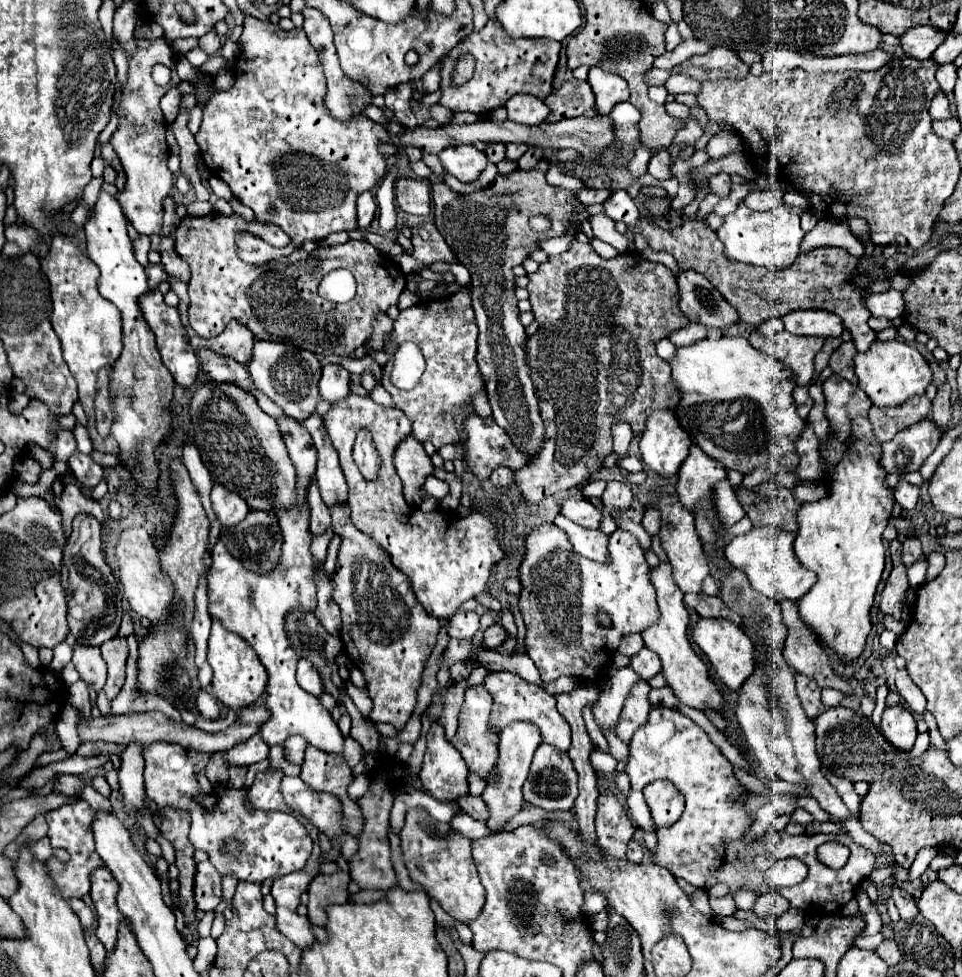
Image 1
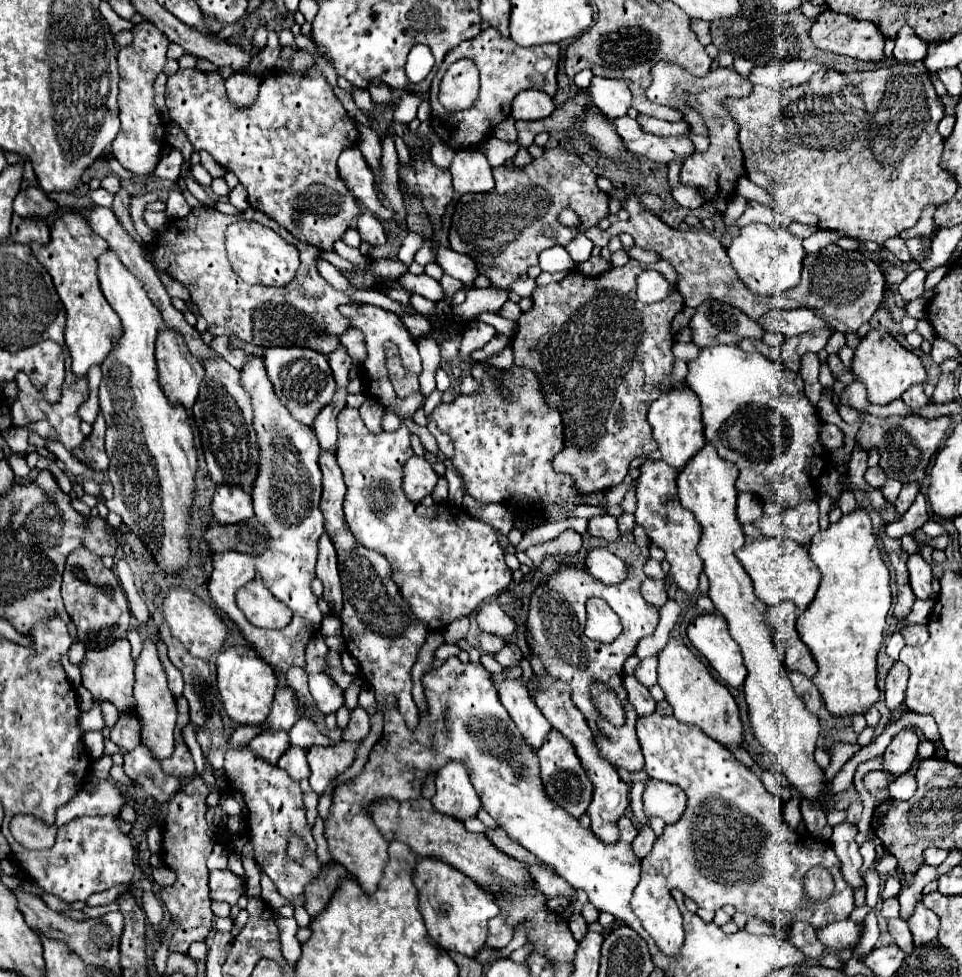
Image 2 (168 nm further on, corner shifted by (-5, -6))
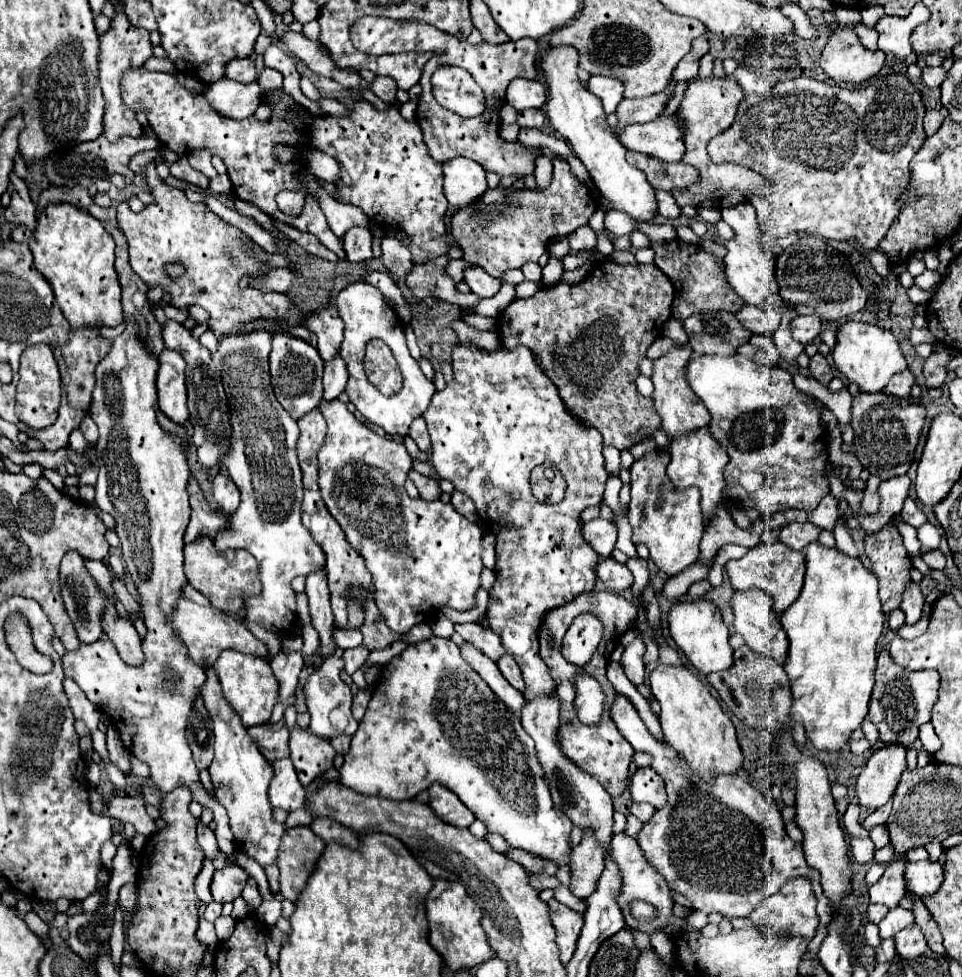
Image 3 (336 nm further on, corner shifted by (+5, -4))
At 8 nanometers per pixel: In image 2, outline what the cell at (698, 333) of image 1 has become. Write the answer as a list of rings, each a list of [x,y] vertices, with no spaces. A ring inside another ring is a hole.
[[[675,343],[673,355],[675,359],[681,359],[681,361],[693,361],[699,355],[699,349],[693,343]]]

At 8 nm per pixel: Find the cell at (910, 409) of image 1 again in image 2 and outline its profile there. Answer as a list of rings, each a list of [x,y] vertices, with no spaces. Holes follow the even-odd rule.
[[[911,385],[911,389],[907,389],[907,393],[903,393],[901,397],[905,401],[905,405],[909,405],[911,409],[921,409],[925,405],[929,405],[931,401],[925,397],[923,393],[923,385]]]

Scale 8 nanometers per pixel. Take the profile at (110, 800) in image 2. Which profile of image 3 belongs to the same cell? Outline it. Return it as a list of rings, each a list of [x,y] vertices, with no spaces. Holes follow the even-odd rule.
[[[113,795],[109,805],[105,807],[105,813],[109,817],[119,819],[121,823],[133,823],[135,831],[149,837],[153,831],[157,831],[157,825],[151,823],[151,817],[145,813],[145,803],[133,797],[121,797]]]

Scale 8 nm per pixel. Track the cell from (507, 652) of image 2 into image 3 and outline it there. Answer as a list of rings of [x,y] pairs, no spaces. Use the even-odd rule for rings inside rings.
[[[503,655],[501,659],[497,659],[497,667],[499,671],[503,673],[503,677],[519,691],[525,689],[525,683],[523,683],[523,677],[521,677],[521,671],[519,671],[519,665],[515,663],[515,659],[511,655]]]

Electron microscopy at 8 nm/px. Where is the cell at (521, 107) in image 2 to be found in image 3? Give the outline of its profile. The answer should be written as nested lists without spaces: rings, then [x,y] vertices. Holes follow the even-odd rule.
[[[515,79],[505,95],[507,103],[511,107],[515,107],[517,111],[525,111],[525,109],[539,109],[545,99],[545,87],[539,81],[529,81],[529,79]]]

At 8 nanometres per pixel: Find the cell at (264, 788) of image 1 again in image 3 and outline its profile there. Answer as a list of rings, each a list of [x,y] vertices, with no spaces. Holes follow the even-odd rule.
[[[211,667],[207,669],[207,681],[201,691],[205,695],[205,707],[209,707],[215,733],[215,759],[209,767],[209,773],[215,787],[215,797],[225,805],[229,813],[229,825],[235,837],[235,847],[237,851],[255,859],[261,867],[277,865],[281,839],[287,827],[273,819],[273,805],[269,801],[269,783],[273,779],[273,767],[259,753],[239,715],[229,707],[229,703],[225,703],[225,697],[221,695],[221,687]]]

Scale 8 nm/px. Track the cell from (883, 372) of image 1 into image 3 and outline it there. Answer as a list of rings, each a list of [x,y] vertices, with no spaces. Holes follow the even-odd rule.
[[[847,321],[837,329],[837,345],[833,349],[833,361],[835,367],[863,393],[883,391],[895,373],[907,369],[905,355],[891,331],[869,323],[857,323],[857,321]]]

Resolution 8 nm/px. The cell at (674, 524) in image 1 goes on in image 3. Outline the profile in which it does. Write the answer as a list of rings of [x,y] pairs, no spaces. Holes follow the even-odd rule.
[[[663,449],[647,453],[631,467],[631,503],[629,523],[633,529],[633,543],[643,543],[651,551],[651,561],[669,577],[679,575],[699,557],[699,541],[705,531],[701,517],[699,491],[677,491],[665,473],[669,453]]]

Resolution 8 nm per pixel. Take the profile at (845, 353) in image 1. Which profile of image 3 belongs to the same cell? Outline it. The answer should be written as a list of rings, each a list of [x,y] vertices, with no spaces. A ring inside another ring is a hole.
[[[817,353],[815,357],[811,357],[809,369],[811,369],[813,377],[815,377],[821,385],[829,385],[829,381],[833,379],[833,367],[829,365],[829,361],[827,361],[821,353]]]

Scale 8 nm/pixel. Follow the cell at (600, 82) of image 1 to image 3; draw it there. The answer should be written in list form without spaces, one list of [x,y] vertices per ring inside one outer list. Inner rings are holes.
[[[593,75],[587,81],[587,89],[603,101],[603,109],[605,109],[607,115],[615,113],[619,101],[623,99],[623,83],[619,79],[613,79],[613,77]]]

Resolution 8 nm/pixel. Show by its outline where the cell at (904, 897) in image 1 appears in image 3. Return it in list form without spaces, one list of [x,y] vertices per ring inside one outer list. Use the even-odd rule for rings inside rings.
[[[913,923],[911,927],[905,927],[897,933],[895,935],[895,945],[897,945],[897,953],[903,959],[919,957],[927,949],[927,941],[925,941],[923,931],[917,923]]]

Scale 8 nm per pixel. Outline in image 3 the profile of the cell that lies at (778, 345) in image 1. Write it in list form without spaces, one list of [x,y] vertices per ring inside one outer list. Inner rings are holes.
[[[817,315],[795,317],[791,321],[791,335],[799,343],[811,343],[819,333],[821,333],[821,319],[817,319]]]

